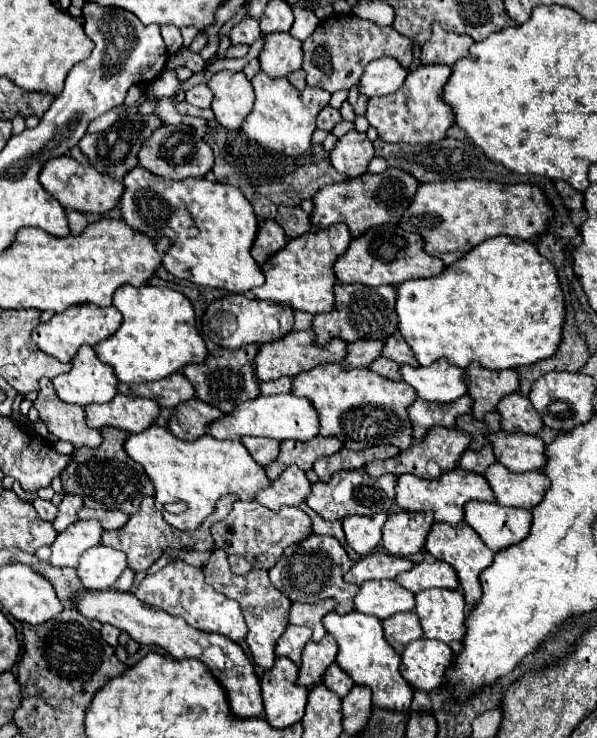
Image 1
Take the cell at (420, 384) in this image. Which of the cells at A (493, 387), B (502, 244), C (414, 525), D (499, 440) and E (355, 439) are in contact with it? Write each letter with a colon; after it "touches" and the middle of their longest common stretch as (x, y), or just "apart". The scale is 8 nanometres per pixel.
A: touches (465, 381)
B: touches (447, 362)
C: apart
D: apart
E: touches (411, 386)

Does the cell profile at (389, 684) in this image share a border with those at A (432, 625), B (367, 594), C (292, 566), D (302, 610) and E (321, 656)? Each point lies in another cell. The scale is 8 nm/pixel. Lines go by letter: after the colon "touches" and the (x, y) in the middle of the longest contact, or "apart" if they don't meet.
A: apart
B: touches (369, 614)
C: touches (343, 614)
D: touches (323, 623)
E: touches (336, 643)

